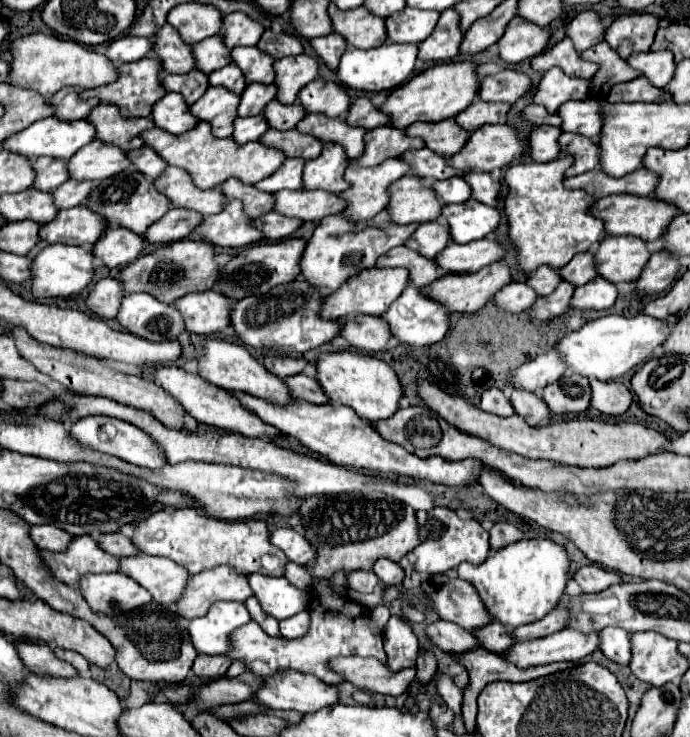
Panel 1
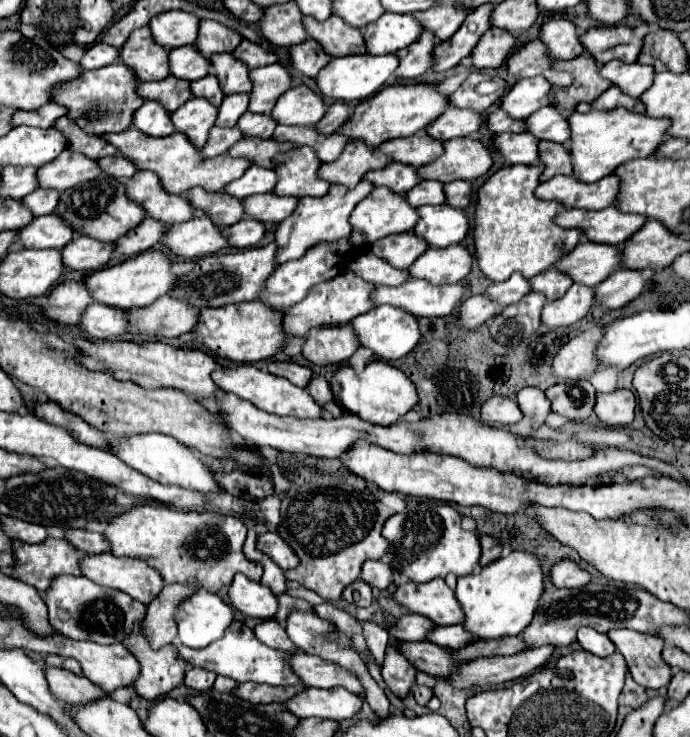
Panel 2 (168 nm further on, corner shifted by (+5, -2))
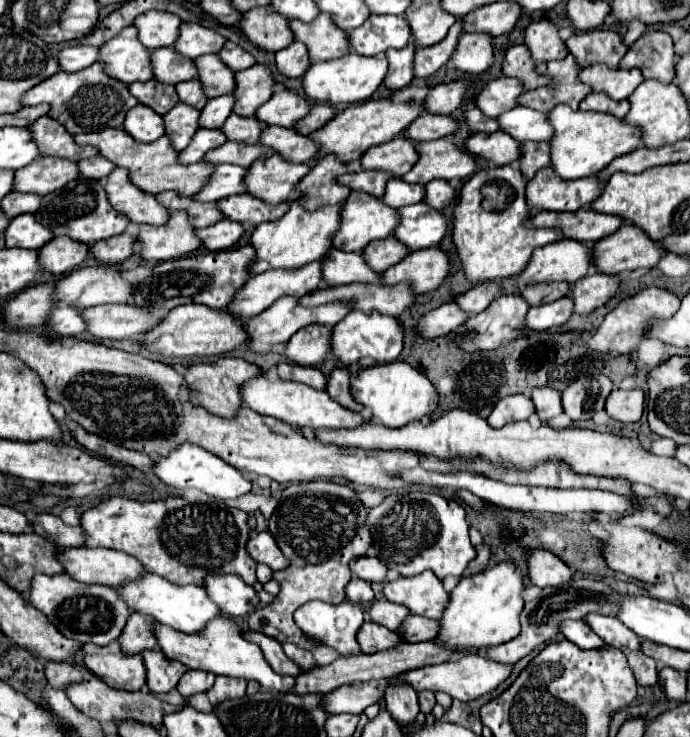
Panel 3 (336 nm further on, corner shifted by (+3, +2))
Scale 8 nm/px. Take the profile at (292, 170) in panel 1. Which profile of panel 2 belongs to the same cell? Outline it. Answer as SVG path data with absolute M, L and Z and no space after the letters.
M250 166L242 178L232 180L228 186L224 186L222 192L234 196L234 198L246 198L252 194L264 194L272 192L272 186L276 184L276 172L266 170L260 166Z

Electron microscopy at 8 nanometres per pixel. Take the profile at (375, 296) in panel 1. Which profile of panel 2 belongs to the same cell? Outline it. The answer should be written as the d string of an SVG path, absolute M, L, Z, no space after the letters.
M342 272L342 274L334 276L328 282L312 286L304 300L300 300L292 308L284 310L282 330L288 336L306 336L308 330L316 328L316 326L342 326L342 324L348 324L352 318L356 318L356 314L364 314L364 310L374 308L372 302L370 302L372 290L374 290L374 286L364 282L362 278L356 278L356 274Z

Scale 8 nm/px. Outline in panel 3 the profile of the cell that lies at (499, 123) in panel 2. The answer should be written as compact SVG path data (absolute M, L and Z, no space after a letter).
M470 106L464 112L464 116L466 116L466 122L472 128L472 132L496 132L496 130L500 130L498 122L492 118L486 118L476 106Z

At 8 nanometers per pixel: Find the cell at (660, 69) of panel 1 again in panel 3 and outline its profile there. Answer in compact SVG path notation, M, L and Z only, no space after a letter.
M602 64L586 66L580 72L580 80L592 86L594 92L606 92L614 100L628 98L632 90L644 82L640 70L622 70L622 68L610 70L608 66Z

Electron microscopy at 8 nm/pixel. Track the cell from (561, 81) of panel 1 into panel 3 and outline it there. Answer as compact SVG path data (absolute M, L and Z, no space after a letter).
M498 78L484 86L484 90L476 96L476 106L488 118L498 118L506 110L512 110L518 104L518 98L526 92L518 78Z

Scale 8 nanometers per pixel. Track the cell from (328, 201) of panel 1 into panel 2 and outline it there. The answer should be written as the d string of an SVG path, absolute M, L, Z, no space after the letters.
M254 194L252 198L242 200L244 214L262 224L278 224L292 214L296 208L296 198L276 196L276 194Z

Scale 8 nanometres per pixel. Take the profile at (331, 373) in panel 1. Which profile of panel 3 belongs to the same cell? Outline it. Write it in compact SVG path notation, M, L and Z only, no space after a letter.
M390 362L390 364L376 364L370 368L362 368L350 380L350 388L354 398L362 406L372 410L372 420L384 426L404 426L406 422L430 416L438 404L438 392L432 386L432 382L406 362Z

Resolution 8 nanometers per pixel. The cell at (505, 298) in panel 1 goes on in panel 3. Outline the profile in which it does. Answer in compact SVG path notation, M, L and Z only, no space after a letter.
M456 302L442 304L418 320L418 334L422 334L424 338L446 336L462 326L466 318L470 318L470 314L466 314Z

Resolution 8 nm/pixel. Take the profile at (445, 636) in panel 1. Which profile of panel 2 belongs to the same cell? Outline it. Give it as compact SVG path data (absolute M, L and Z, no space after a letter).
M404 614L396 620L394 626L388 628L390 638L396 640L408 640L408 642L422 642L426 640L428 630L432 630L434 624L428 622L428 618L420 614Z

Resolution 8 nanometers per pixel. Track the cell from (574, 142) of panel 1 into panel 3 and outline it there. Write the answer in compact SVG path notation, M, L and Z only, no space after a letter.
M524 142L522 158L518 162L522 174L530 180L534 174L550 164L550 144L548 142Z

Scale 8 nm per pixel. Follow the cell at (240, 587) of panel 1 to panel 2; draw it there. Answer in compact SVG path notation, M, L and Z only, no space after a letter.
M186 584L164 586L162 592L146 606L146 618L142 620L142 634L148 638L154 650L174 642L176 638L176 624L172 620L174 608L180 602L180 598L188 598L192 590L196 588Z

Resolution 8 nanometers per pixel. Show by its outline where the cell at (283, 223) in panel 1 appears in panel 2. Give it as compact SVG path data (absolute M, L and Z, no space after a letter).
M242 218L240 222L226 226L220 232L232 248L250 248L262 240L266 228L264 228L264 224L260 224L256 220L244 220Z

